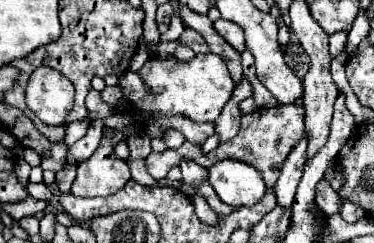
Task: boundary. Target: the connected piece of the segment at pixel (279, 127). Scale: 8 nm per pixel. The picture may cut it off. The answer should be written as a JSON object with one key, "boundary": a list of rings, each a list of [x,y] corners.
{"boundary":[[[280,105],[280,107],[272,108],[258,107],[254,112],[242,115],[238,135],[234,139],[218,145],[214,151],[204,153],[202,145],[194,145],[190,141],[184,141],[182,147],[178,147],[178,149],[166,149],[162,153],[152,151],[146,157],[146,169],[156,181],[160,181],[182,159],[194,159],[202,167],[212,167],[214,163],[218,163],[222,159],[238,159],[238,161],[244,161],[244,163],[256,167],[262,173],[266,187],[272,189],[278,181],[278,175],[282,173],[282,163],[286,161],[286,155],[290,155],[290,151],[294,149],[292,137],[300,135],[302,131],[304,131],[304,107],[300,107],[300,105],[286,105],[286,107]]]}

